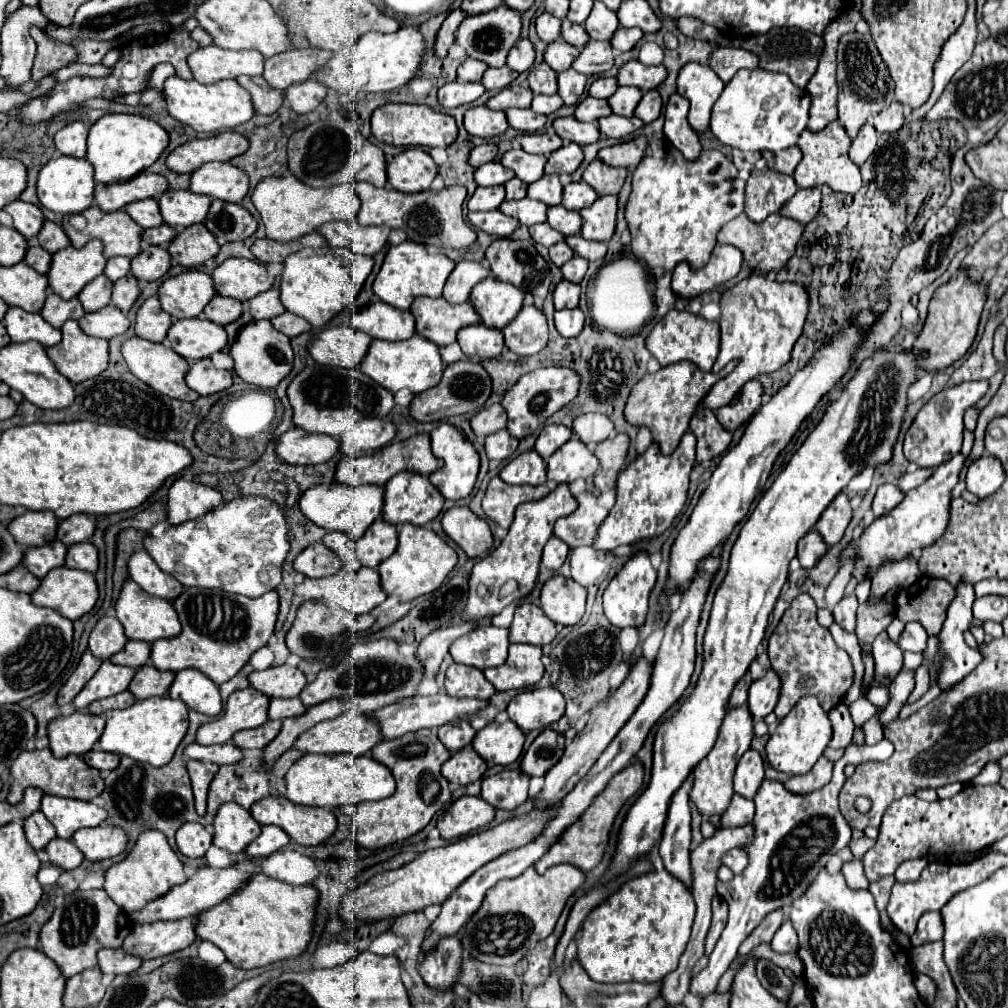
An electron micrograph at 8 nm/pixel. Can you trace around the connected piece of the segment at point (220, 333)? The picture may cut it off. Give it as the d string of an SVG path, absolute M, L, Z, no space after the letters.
M183 318L171 324L167 332L171 348L187 360L201 360L227 346L223 326L207 318Z

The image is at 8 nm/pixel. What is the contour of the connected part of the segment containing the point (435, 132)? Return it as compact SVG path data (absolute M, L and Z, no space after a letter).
M385 104L377 108L377 140L395 146L441 146L447 148L457 138L455 118L443 112L435 112L429 106L415 104Z

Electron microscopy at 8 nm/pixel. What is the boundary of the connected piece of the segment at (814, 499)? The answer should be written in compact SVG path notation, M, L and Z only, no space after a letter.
M881 346L873 350L871 366L857 368L853 378L841 390L841 396L827 406L819 424L809 432L801 448L791 456L787 466L755 506L749 520L743 524L731 550L727 576L715 592L713 610L703 640L703 672L681 710L657 730L649 786L627 812L613 864L601 882L625 872L629 860L649 854L655 840L661 836L661 830L661 860L665 870L681 882L687 882L687 876L693 876L689 850L691 770L715 744L719 726L729 706L729 696L737 680L757 658L757 648L765 636L767 618L783 584L787 582L789 562L795 558L797 542L817 524L821 512L849 484L849 480L861 474L861 470L877 468L893 458L893 448L909 404L907 390L917 382L917 374L921 372L919 360L925 360L925 352L915 352L913 348L895 350L891 346Z

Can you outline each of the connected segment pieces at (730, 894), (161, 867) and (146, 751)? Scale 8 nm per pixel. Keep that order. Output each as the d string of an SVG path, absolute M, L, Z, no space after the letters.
M843 758L837 760L831 782L825 788L809 794L793 794L777 780L763 780L755 796L755 834L753 840L743 848L749 856L749 864L731 882L725 884L717 880L717 894L721 894L729 904L729 920L713 954L709 956L707 968L695 974L691 980L689 992L693 996L701 1000L709 996L715 990L721 974L725 974L731 962L737 958L741 942L757 928L757 924L761 924L769 912L789 908L793 900L805 894L805 888L809 888L813 876L821 872L825 862L849 844L851 828L841 816L837 804L837 794L845 782L845 764L847 762Z
M149 830L149 832L141 832L141 836L137 838L131 852L119 864L113 864L105 872L103 890L111 896L111 900L121 910L133 912L137 908L143 908L149 900L159 898L161 894L165 894L167 890L171 890L173 886L177 886L185 880L187 880L187 876L183 872L183 862L173 852L173 848L165 840L165 836L161 836L161 832Z
M153 696L137 700L125 710L109 710L105 720L107 726L99 738L101 750L129 756L153 766L163 766L173 758L175 748L187 732L187 706L181 700L173 700L169 696Z

